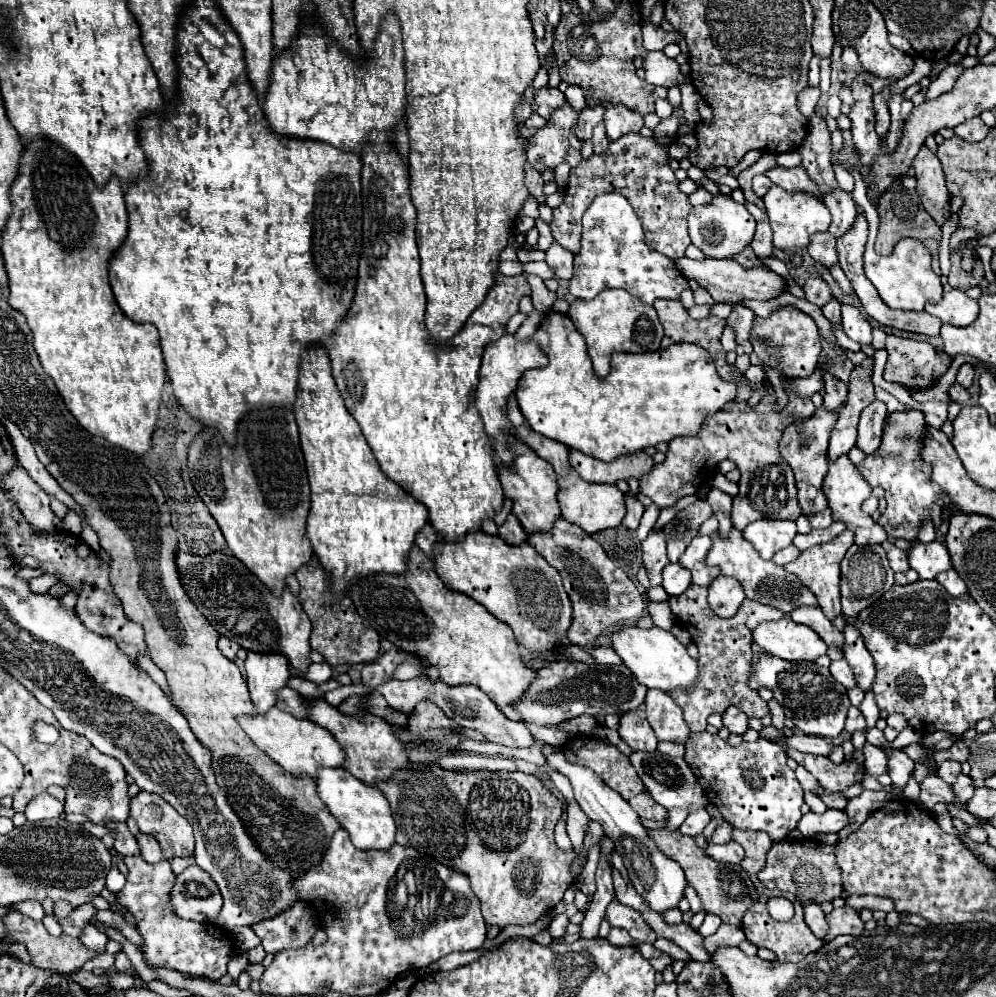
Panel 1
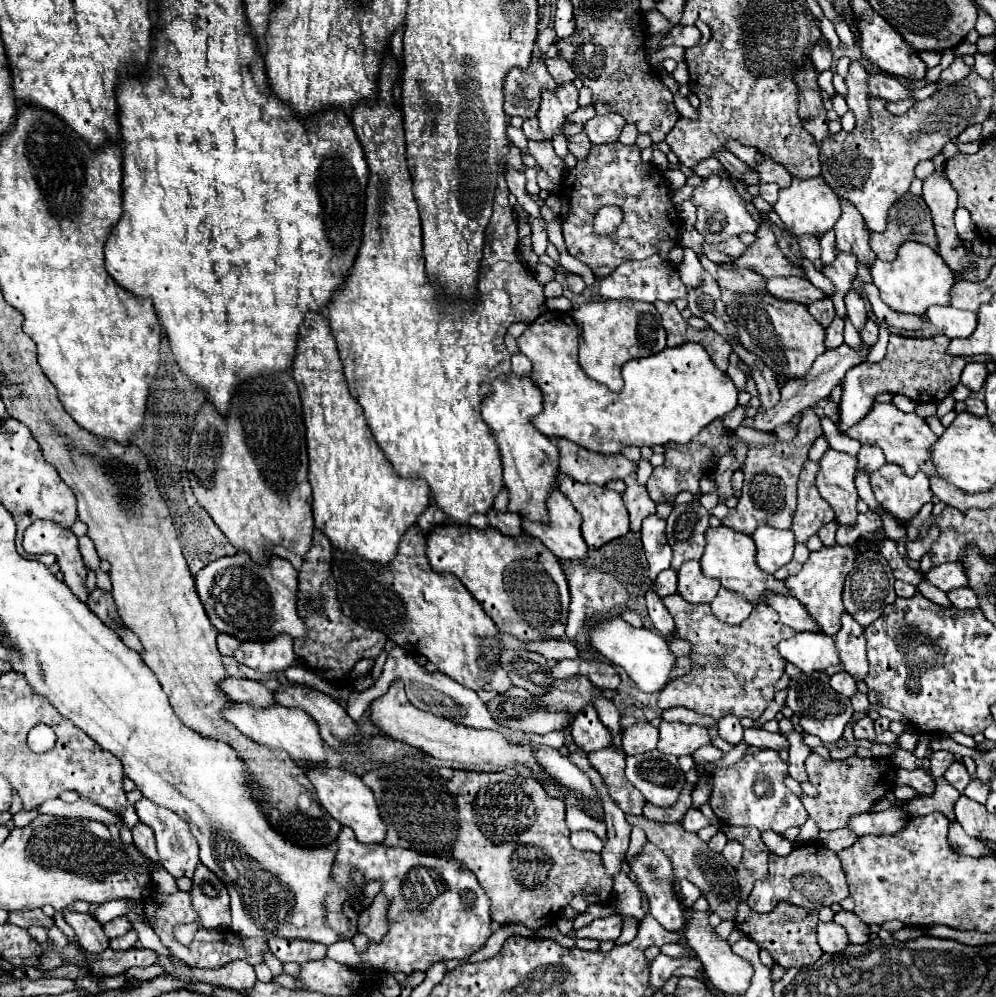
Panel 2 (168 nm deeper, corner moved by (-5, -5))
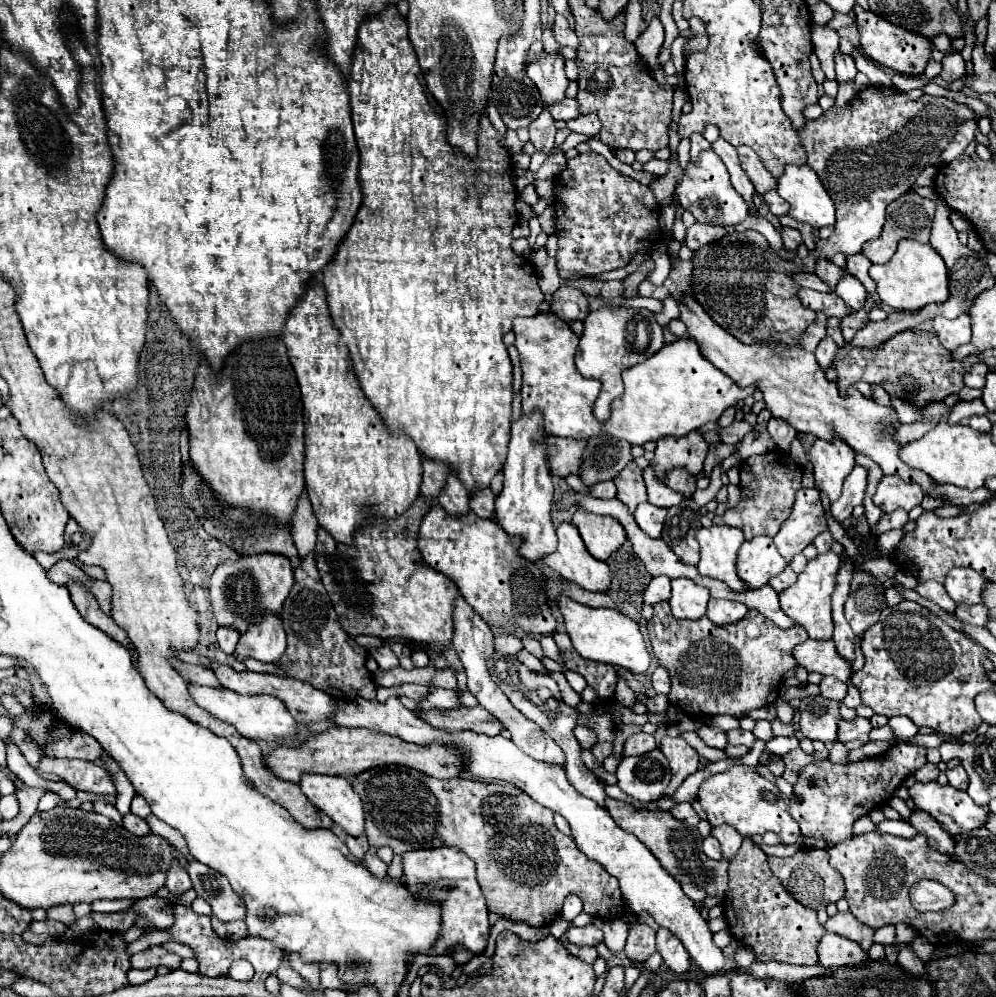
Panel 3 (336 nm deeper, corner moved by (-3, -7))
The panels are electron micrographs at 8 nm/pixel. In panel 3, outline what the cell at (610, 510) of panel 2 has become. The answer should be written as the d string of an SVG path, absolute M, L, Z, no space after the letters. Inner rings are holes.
M579 508L571 524L579 530L589 554L597 560L607 560L625 542L625 530L609 516L595 516Z

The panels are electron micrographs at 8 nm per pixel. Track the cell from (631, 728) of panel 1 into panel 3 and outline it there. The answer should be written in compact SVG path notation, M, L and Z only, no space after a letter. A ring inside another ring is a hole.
M635 734L631 738L625 740L623 744L623 756L641 756L641 754L647 754L651 750L655 750L657 744L655 744L655 738L653 734Z

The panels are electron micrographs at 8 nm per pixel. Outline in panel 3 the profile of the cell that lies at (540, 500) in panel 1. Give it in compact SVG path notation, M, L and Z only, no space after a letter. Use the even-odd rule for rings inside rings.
M563 522L557 528L557 536L559 536L557 550L549 554L543 562L553 572L563 576L565 580L575 582L583 590L607 592L611 586L611 570L605 562L595 560L587 552L577 530L571 524Z

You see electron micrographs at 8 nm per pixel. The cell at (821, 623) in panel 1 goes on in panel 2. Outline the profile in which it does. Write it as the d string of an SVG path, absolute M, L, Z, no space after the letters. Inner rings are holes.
M771 592L771 596L767 596L765 602L779 614L781 622L791 626L795 632L805 632L805 630L821 632L821 628L815 624L815 620L811 620L811 616L803 608L803 604L799 604L799 600L795 600L793 596L781 596L781 594Z

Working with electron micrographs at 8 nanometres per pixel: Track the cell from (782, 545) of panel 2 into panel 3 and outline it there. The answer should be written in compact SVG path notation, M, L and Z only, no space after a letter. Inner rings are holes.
M769 536L747 540L737 552L737 574L749 588L765 586L773 576L783 572L785 566L785 558L781 558Z

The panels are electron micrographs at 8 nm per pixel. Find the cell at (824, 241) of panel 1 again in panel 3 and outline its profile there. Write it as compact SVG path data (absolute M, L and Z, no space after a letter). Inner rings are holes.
M785 226L785 228L781 230L781 240L783 240L785 250L795 252L797 246L801 244L801 234L799 234L799 230L793 230L793 228L787 228L787 226Z

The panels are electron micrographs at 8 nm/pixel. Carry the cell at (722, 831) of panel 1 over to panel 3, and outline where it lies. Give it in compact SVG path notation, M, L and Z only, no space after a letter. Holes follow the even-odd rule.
M707 836L703 840L703 852L707 858L713 858L713 860L721 860L721 848L719 848L719 842L713 838L713 836Z

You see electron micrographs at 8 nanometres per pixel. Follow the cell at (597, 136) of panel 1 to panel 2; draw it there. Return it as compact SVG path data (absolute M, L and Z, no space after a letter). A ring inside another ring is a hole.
M605 114L605 116L593 116L587 126L585 132L591 140L591 144L607 144L607 142L615 142L621 134L621 128L625 126L625 120L619 114Z

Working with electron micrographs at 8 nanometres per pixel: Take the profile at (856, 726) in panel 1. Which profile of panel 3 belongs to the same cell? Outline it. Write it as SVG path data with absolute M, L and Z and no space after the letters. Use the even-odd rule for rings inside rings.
M855 716L853 720L843 720L839 718L839 724L837 724L837 740L845 744L847 750L855 750L855 748L861 748L863 744L869 742L869 732L873 730L871 722L867 718L859 718Z

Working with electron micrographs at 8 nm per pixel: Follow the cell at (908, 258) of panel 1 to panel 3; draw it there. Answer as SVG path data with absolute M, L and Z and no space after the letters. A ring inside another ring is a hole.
M901 240L893 258L887 264L873 264L869 268L869 274L877 284L877 294L881 302L895 310L917 312L931 302L945 302L949 298L947 266L929 244Z

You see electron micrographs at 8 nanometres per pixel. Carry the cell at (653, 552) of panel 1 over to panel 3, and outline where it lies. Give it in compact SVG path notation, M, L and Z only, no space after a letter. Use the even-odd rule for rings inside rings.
M645 502L641 506L637 506L635 510L635 520L639 524L639 528L651 536L651 538L659 538L661 536L661 528L663 528L663 520L665 520L667 510L653 506L651 502Z

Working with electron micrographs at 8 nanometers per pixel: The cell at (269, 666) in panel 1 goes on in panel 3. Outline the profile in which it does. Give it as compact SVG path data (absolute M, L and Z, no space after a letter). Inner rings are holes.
M265 614L265 618L253 626L239 638L237 654L239 658L255 658L267 664L277 662L285 652L285 632L281 626L281 618L277 614Z

